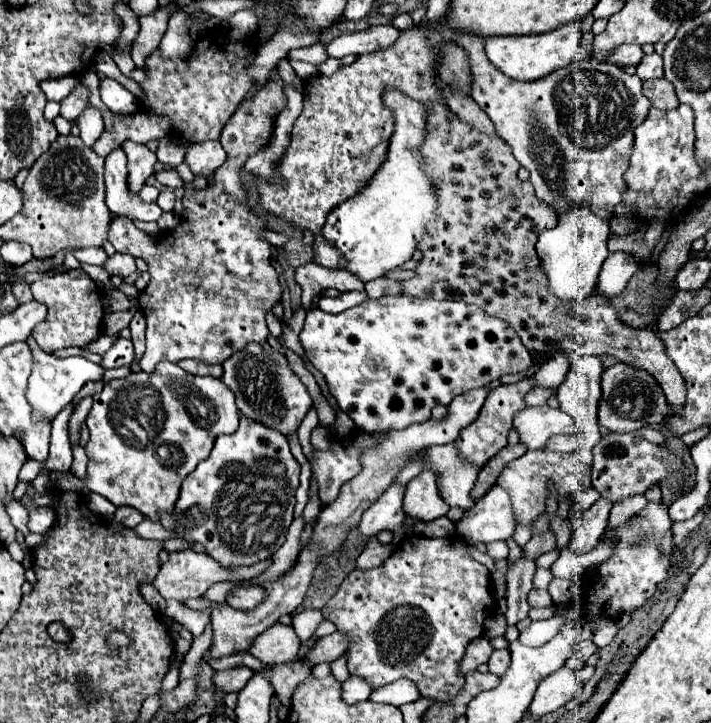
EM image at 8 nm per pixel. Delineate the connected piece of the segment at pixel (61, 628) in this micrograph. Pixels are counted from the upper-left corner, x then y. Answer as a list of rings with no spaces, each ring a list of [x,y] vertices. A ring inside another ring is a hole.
[[[62,622],[50,623],[50,626],[47,627],[47,632],[50,634],[50,638],[52,638],[54,642],[58,642],[58,644],[66,644],[66,642],[72,640],[70,630],[68,630]],[[56,628],[58,628],[58,630],[56,630]]]

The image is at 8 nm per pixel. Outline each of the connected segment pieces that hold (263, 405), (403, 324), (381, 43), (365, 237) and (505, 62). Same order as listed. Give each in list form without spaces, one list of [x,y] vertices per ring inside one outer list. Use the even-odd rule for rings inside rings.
[[[248,344],[246,350],[230,356],[222,366],[222,382],[234,392],[236,406],[244,416],[266,424],[284,436],[298,430],[306,412],[312,408],[312,398],[280,352],[270,344]]]
[[[406,294],[364,300],[340,314],[326,314],[320,308],[310,308],[300,332],[300,344],[306,358],[322,372],[338,406],[356,426],[368,432],[402,430],[410,424],[426,422],[436,404],[448,406],[454,396],[466,390],[482,388],[504,374],[526,372],[532,366],[530,352],[504,320],[492,318],[482,308],[464,302],[420,300]]]
[[[392,24],[390,26],[372,26],[362,32],[350,32],[350,34],[334,38],[326,46],[326,50],[334,58],[344,58],[348,54],[360,56],[360,54],[370,54],[370,52],[390,48],[398,36],[400,36],[400,30],[394,28]]]
[[[392,88],[386,90],[382,98],[394,116],[394,134],[390,138],[388,156],[370,184],[366,184],[358,196],[338,204],[338,208],[326,216],[326,224],[322,228],[322,236],[340,250],[346,262],[344,270],[364,284],[408,262],[416,242],[426,232],[426,224],[438,216],[438,200],[434,196],[432,182],[422,170],[418,152],[426,136],[426,106]]]
[[[568,22],[556,30],[550,30],[546,34],[534,34],[534,36],[492,36],[484,40],[484,50],[488,60],[506,76],[522,82],[538,80],[554,72],[556,68],[564,68],[574,60],[574,54],[580,44],[580,24]]]

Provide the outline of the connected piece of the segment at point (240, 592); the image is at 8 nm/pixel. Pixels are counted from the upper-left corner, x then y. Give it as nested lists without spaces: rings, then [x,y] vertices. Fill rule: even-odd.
[[[246,586],[246,588],[234,588],[226,602],[236,610],[252,610],[264,600],[264,590],[260,586]]]

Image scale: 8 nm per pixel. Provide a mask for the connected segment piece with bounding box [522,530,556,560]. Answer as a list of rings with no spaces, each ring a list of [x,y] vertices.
[[[546,530],[544,534],[530,538],[530,542],[522,548],[522,552],[524,552],[524,556],[528,560],[536,560],[540,554],[550,552],[554,548],[556,548],[556,538],[554,538],[554,534],[550,530]]]

